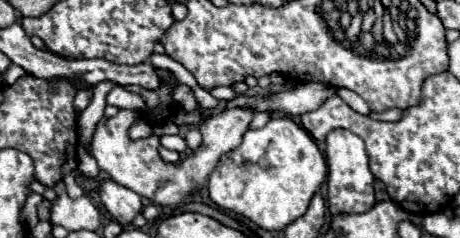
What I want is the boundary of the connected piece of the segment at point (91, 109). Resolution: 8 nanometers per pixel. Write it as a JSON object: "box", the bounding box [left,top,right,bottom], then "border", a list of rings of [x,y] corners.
{"box":[77,82,113,150],"border":[[[99,82],[93,88],[95,94],[93,94],[89,106],[79,116],[77,126],[79,126],[79,134],[81,134],[81,142],[83,142],[85,150],[89,150],[93,134],[95,134],[95,126],[103,118],[103,112],[105,112],[105,106],[107,106],[107,94],[111,92],[111,88],[113,88],[111,82]]]}

